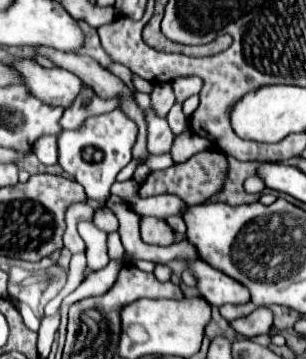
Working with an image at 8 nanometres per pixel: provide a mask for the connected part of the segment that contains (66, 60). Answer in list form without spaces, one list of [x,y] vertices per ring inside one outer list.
[[[38,47],[38,53],[50,57],[54,61],[54,65],[74,73],[88,87],[92,87],[100,97],[114,97],[118,93],[118,95],[122,95],[122,99],[126,99],[128,95],[132,95],[118,77],[114,77],[110,71],[106,71],[102,65],[98,65],[94,59],[90,59],[86,55],[54,51],[50,47]]]

